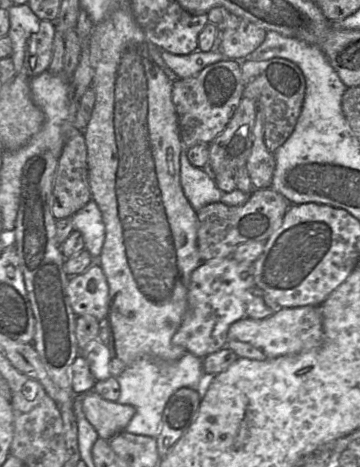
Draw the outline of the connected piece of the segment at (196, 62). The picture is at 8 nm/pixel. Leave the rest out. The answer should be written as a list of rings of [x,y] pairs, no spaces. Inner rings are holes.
[[[159,48],[161,57],[165,64],[180,78],[190,78],[197,75],[206,66],[227,60],[216,48],[203,52],[196,50],[187,55],[175,55]]]

